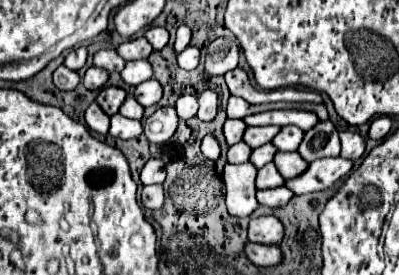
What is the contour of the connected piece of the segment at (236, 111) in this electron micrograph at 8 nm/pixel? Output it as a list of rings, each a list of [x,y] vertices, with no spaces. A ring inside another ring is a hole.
[[[229,97],[229,103],[227,103],[227,115],[229,117],[243,119],[243,117],[253,115],[253,113],[259,113],[259,111],[267,111],[267,107],[265,105],[249,105],[241,97]]]

